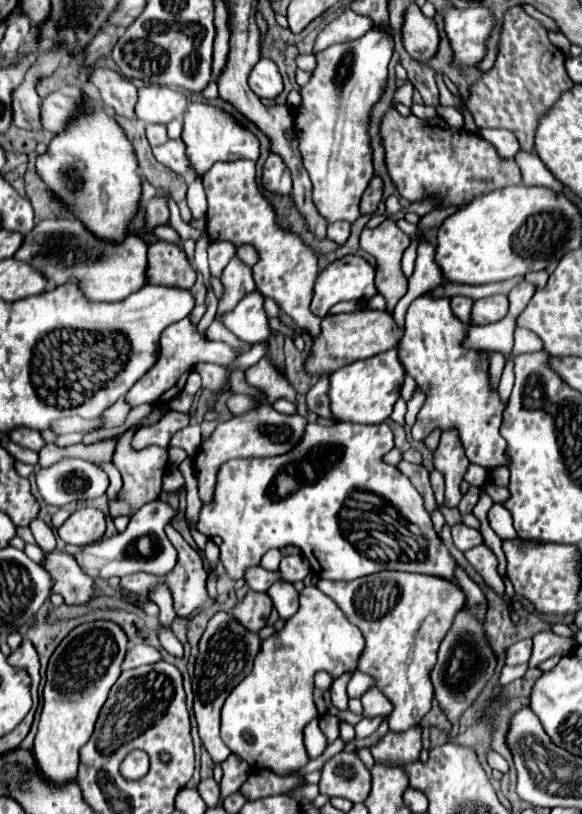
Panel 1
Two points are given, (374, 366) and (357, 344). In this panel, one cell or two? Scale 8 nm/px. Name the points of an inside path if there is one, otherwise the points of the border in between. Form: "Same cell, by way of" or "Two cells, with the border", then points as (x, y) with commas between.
Two cells, with the border (329, 376), (337, 371), (337, 369), (345, 367), (345, 365), (350, 365), (361, 359), (374, 357), (379, 353), (397, 347)

